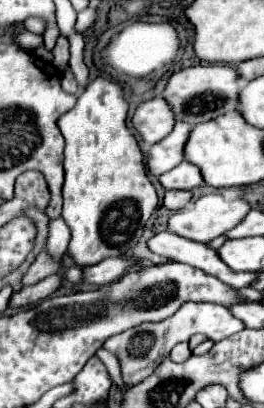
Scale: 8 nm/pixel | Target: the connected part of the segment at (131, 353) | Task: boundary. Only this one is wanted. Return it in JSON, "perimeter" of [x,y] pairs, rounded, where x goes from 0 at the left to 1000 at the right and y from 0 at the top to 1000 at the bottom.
{"perimeter":[[[716,738],[663,772],[648,772],[640,782],[602,787],[602,792],[542,792],[542,797],[496,801],[496,806],[405,831],[390,841],[390,850],[420,865],[466,865],[466,880],[458,880],[466,929],[473,929],[473,939],[519,944],[527,934],[542,934],[557,919],[572,919],[587,909],[587,900],[640,870],[655,846],[670,846],[678,836],[716,836],[723,821],[761,816],[784,831],[822,841],[822,836],[867,826],[883,816],[920,811],[920,806],[928,806],[920,787],[883,777],[860,752],[822,748],[822,743],[777,743],[777,738],[761,738],[761,743]]]}

